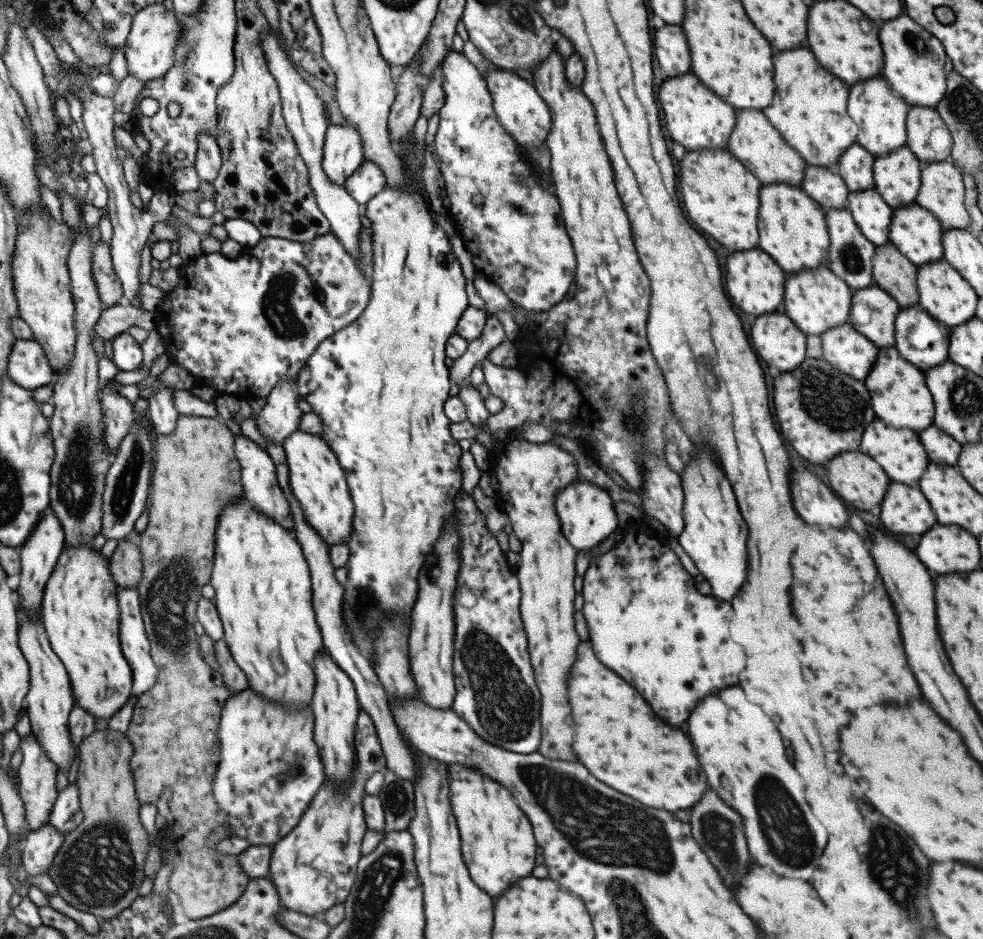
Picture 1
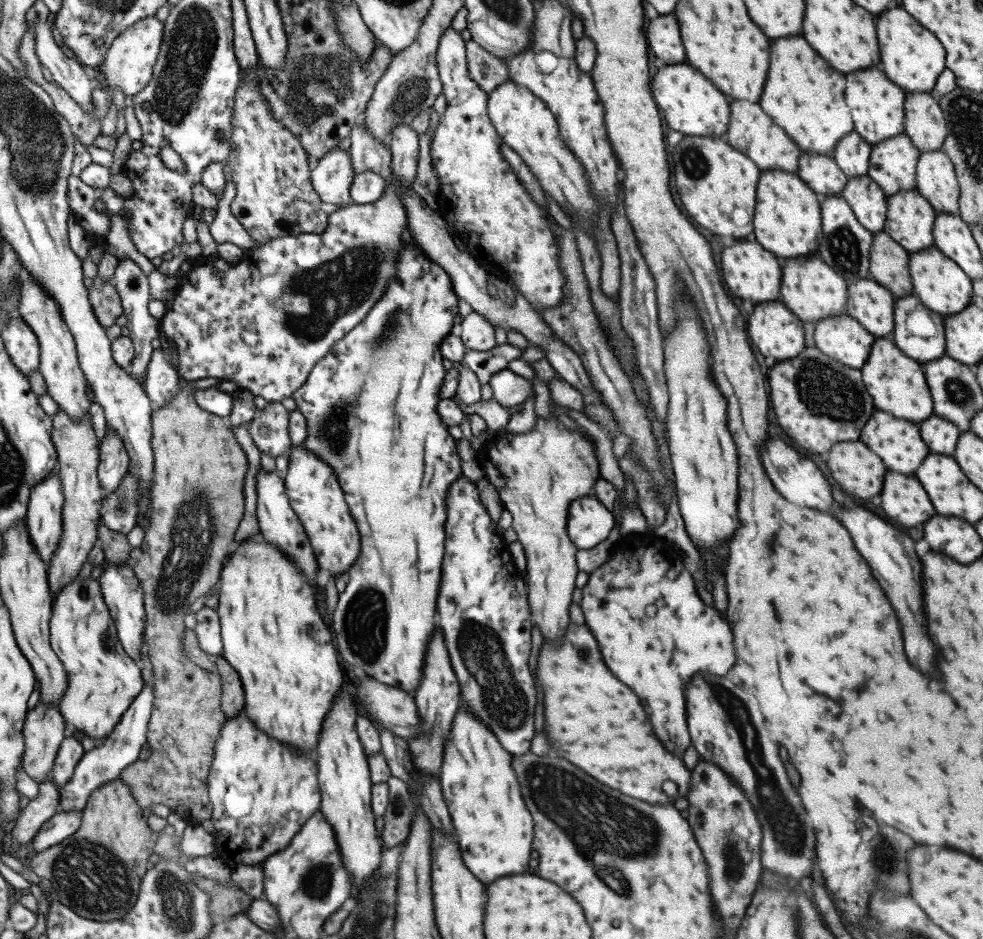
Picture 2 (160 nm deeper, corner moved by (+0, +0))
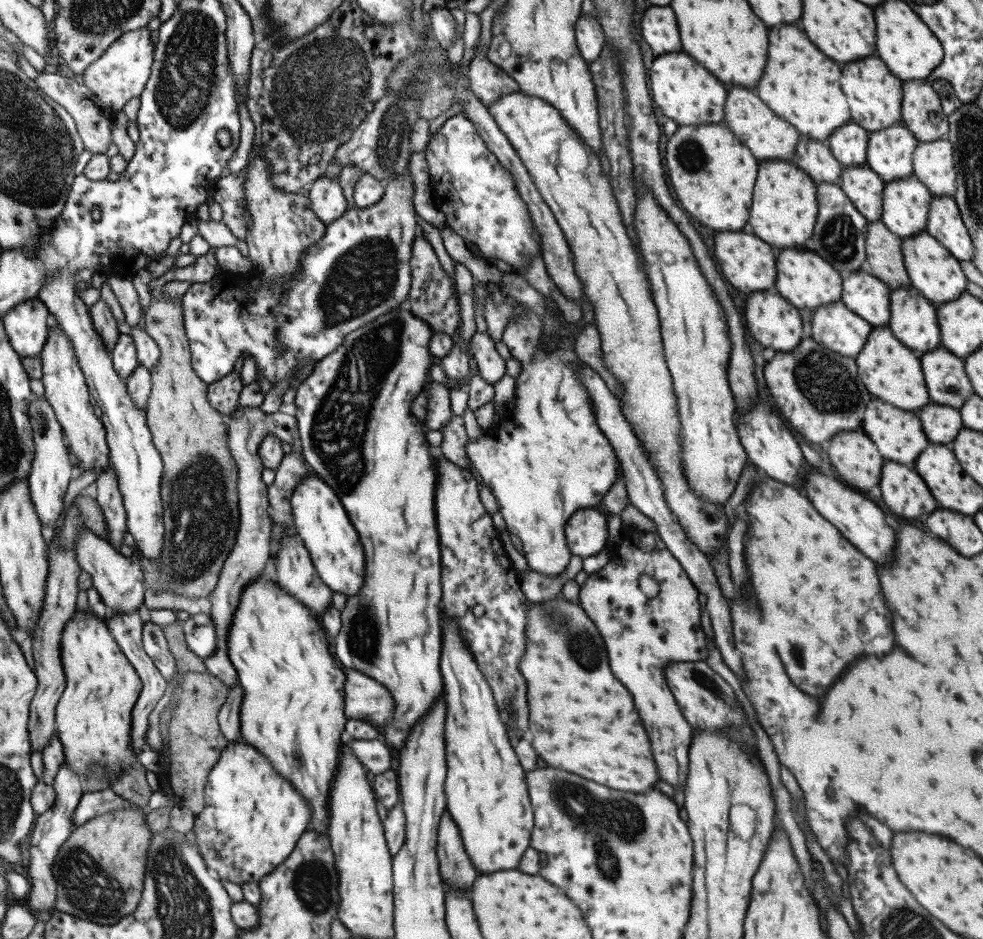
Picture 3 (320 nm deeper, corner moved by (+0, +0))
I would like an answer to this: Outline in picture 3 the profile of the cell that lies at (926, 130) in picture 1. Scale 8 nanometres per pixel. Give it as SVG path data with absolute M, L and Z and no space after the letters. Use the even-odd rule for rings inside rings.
M928 80L902 81L902 100L900 106L901 121L921 142L929 142L945 137L948 131L948 118L941 112L937 94Z

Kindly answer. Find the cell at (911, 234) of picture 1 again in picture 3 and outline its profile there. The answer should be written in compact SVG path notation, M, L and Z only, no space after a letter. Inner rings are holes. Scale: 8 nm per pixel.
M915 175L893 180L882 190L880 221L899 238L924 230L931 193Z

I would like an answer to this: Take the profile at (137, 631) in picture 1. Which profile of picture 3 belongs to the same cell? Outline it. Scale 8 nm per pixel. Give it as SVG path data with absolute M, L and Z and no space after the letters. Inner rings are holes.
M83 523L79 531L79 540L77 540L77 560L83 568L92 577L93 586L99 592L103 602L107 606L108 613L115 611L129 612L138 610L143 604L143 576L139 566L139 555L125 557L113 547L110 542L99 538L97 534L89 530Z

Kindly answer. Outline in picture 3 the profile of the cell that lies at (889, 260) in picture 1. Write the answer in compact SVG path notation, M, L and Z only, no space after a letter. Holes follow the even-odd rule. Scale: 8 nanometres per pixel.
M880 220L867 223L864 240L865 269L884 282L890 290L906 287L910 284L908 274L904 269L900 239L897 235L889 232L889 229Z

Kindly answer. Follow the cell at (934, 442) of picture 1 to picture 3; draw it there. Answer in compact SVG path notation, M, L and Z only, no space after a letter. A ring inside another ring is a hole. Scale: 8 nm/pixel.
M929 402L917 415L929 443L949 446L964 427L959 411L947 405Z

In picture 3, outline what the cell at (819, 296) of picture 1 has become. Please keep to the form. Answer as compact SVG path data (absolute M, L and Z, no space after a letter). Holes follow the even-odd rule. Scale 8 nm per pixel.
M784 248L775 250L777 258L775 258L775 290L793 308L799 310L809 309L812 311L819 306L831 304L840 300L842 291L842 277L834 269L832 265L825 262L817 253L807 248Z

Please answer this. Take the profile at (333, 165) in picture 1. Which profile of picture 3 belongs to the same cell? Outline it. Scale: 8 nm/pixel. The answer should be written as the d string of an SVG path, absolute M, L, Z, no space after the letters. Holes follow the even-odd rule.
M319 176L306 187L305 193L310 209L323 224L329 224L333 219L339 218L348 208L338 178L331 181Z

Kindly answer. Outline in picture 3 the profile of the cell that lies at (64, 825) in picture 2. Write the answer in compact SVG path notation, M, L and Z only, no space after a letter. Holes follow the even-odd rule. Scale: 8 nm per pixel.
M112 789L84 793L75 811L74 823L77 828L106 812L121 810L122 808L132 808L133 806L135 805L131 801L126 801L125 798Z

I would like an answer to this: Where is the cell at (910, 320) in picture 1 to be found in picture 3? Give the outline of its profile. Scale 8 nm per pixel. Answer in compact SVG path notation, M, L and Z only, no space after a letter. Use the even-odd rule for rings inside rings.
M910 284L906 287L892 289L889 295L890 315L887 326L893 336L901 340L907 348L920 355L932 351L940 345L940 332L937 326L936 308Z

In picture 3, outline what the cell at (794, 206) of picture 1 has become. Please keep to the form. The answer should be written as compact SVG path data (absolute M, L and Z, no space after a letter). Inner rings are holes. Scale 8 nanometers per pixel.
M764 160L759 162L756 179L753 185L753 204L749 208L749 224L753 226L751 232L777 248L804 248L805 240L812 235L813 225L817 216L816 185L793 164L793 161Z

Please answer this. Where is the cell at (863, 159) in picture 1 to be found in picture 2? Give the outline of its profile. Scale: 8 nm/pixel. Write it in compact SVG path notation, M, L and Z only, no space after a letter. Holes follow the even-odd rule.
M850 130L833 147L831 157L843 174L849 177L863 176L869 168L870 144L860 134Z

